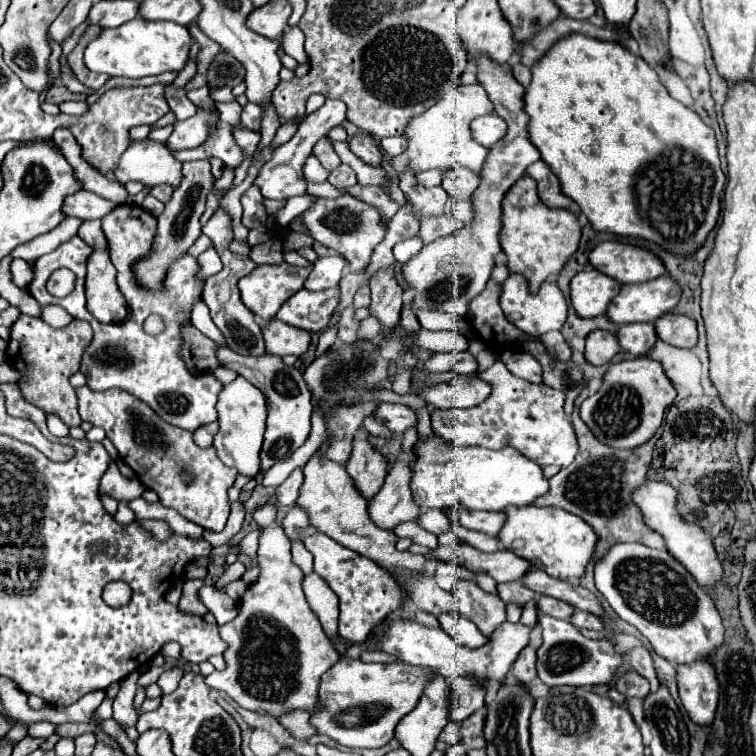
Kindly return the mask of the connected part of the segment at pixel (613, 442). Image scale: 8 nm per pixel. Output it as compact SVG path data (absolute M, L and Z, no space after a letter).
M640 356L634 360L610 364L602 388L582 402L580 414L598 440L614 448L634 450L654 436L664 420L666 408L674 402L674 398L676 388L664 374L662 364L650 356Z

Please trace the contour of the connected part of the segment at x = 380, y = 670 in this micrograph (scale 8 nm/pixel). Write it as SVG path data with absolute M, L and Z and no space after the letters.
M340 658L324 676L318 690L318 708L310 724L318 734L350 748L380 748L394 738L394 728L422 696L430 670L392 664L364 664Z

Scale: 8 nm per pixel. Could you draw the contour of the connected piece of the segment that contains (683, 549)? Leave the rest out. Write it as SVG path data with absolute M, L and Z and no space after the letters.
M646 482L642 488L638 488L634 492L634 502L640 506L640 510L646 518L646 524L664 536L670 554L674 558L678 558L690 570L690 574L694 574L694 578L700 582L700 586L710 592L712 584L722 574L720 562L716 558L716 550L712 546L712 538L704 530L698 530L698 526L690 526L690 524L682 522L682 518L676 514L676 508L674 508L676 494L678 492L664 482Z

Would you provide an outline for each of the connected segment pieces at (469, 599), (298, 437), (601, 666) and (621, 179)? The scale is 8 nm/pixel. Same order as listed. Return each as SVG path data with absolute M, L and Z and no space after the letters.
M458 578L454 598L458 602L460 614L474 622L484 636L494 632L494 626L498 626L498 622L506 620L506 604L498 598L498 594L482 592L474 580Z
M218 348L218 360L222 366L228 366L236 370L240 376L248 378L266 398L268 406L268 420L266 420L266 434L264 434L264 446L262 446L262 472L266 472L270 466L274 466L280 460L286 460L294 454L296 448L300 448L308 434L310 434L310 390L302 378L302 372L294 366L286 366L280 356L264 352L262 356L242 356L234 354L230 348Z
M538 614L542 628L542 646L536 650L538 678L548 686L592 686L606 684L614 678L616 668L622 664L622 656L608 640L590 640L578 632L568 620L558 620L546 614Z
M574 32L574 34L560 38L546 52L546 56L542 56L530 70L532 70L532 82L524 94L524 112L530 116L528 138L538 148L540 158L554 170L556 178L560 180L562 192L580 204L580 208L586 214L586 218L590 220L592 228L596 232L612 232L618 236L646 238L646 240L652 240L668 250L674 250L676 254L690 254L690 252L698 250L704 244L708 232L716 226L716 220L720 214L720 192L726 182L726 176L720 168L714 130L710 126L706 126L694 110L690 110L688 106L684 106L682 102L674 100L668 94L666 86L658 80L658 74L652 70L652 66L648 62L644 62L640 56L634 56L618 42L594 40L590 36Z

